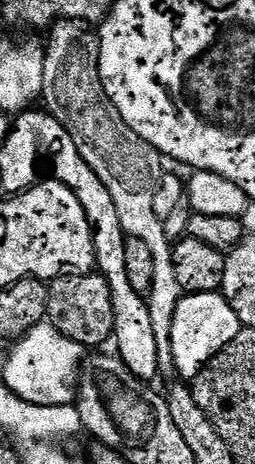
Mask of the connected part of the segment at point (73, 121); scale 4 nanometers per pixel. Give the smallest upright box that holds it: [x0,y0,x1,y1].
[42,20,182,378]

